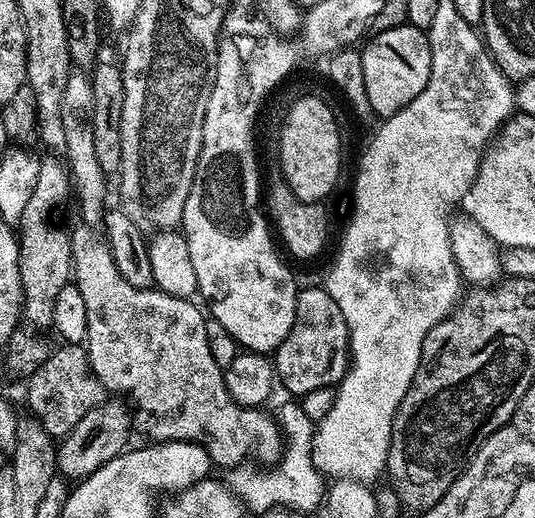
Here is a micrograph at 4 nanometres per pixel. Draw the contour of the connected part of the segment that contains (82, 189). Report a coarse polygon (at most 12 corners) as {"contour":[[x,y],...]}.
{"contour":[[89,75],[60,102],[64,154],[82,216],[103,219],[108,173],[96,162]]}

